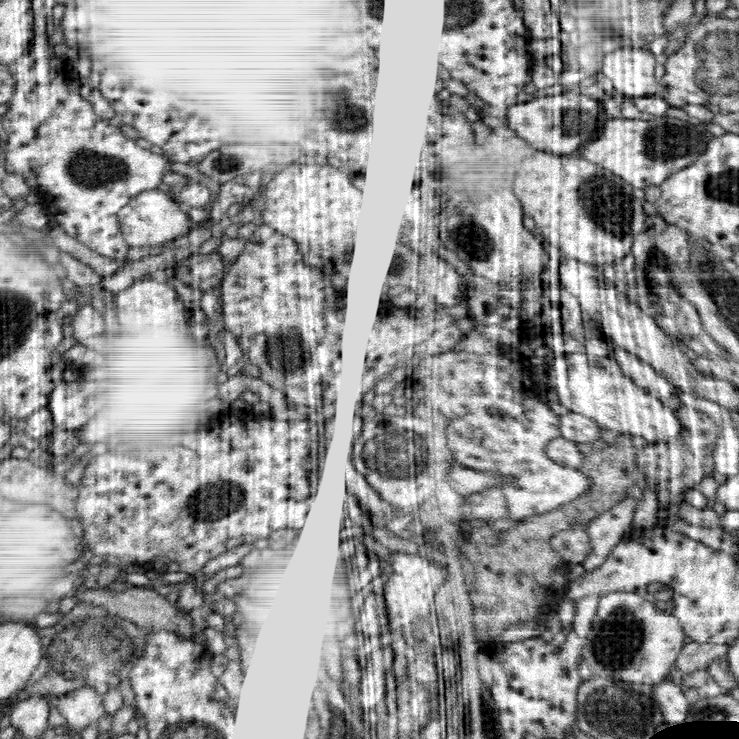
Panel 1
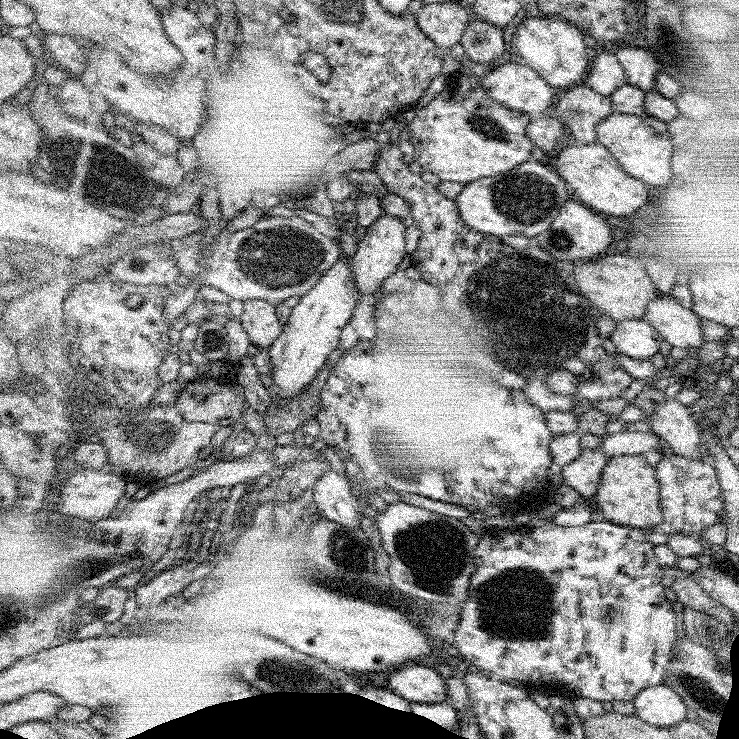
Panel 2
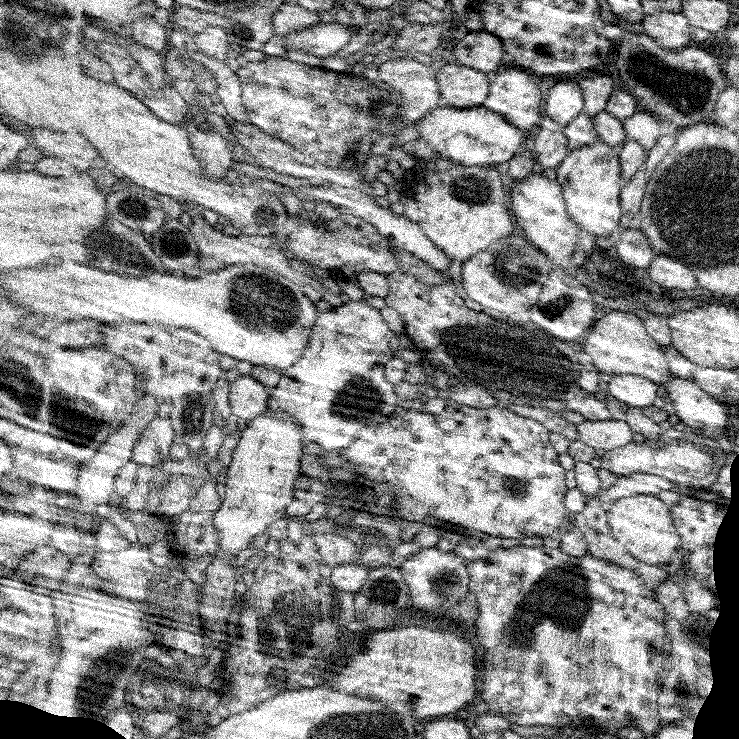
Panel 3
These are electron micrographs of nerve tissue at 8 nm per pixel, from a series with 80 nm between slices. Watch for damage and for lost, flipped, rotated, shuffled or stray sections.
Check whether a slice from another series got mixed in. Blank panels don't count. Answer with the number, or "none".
1

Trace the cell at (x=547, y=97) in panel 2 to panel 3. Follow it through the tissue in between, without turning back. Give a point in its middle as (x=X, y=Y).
(x=474, y=136)

